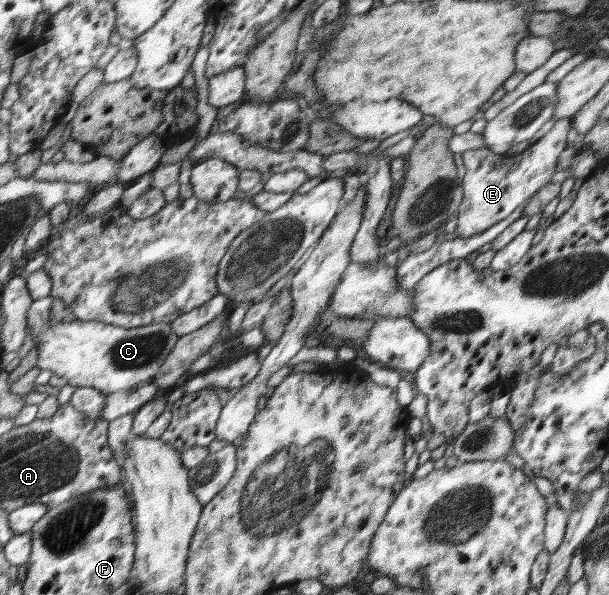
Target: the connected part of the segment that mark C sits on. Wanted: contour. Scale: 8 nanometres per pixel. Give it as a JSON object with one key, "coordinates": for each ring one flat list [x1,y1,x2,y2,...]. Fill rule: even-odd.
{"coordinates":[[53,295,35,300,28,313,28,322,33,339,43,341,37,366,40,370,51,370,53,374,67,379,70,386,96,388,109,395,152,382,180,340,169,323,155,323,134,329,77,319,72,323,53,324,52,308,55,301]]}

